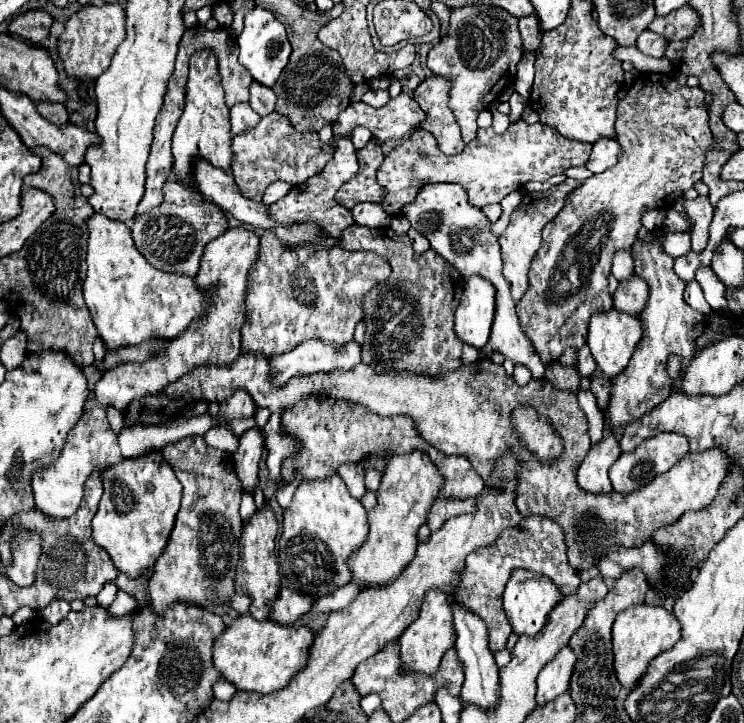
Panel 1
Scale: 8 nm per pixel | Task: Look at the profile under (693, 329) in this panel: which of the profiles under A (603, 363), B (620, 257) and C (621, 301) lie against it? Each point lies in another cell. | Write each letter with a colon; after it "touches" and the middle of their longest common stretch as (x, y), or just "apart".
A: touches (634, 350)
B: touches (634, 260)
C: touches (648, 291)

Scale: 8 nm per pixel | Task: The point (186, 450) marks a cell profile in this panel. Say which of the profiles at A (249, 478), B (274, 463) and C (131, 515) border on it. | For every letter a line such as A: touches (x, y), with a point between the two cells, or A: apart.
A: touches (236, 474)
B: apart
C: touches (179, 504)

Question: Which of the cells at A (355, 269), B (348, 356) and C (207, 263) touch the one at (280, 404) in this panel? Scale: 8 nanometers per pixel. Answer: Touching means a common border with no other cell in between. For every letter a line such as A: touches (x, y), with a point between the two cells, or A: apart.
A: touches (255, 353)
B: touches (305, 375)
C: touches (210, 364)

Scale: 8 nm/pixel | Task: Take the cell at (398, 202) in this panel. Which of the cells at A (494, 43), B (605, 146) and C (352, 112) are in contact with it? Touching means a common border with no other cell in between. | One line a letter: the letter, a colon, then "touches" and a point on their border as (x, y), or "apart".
A: touches (474, 138)
B: touches (588, 156)
C: touches (407, 135)

